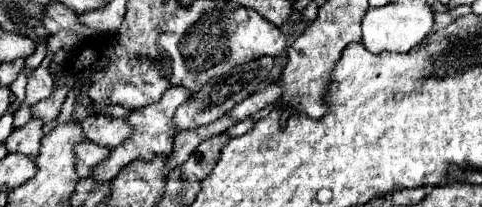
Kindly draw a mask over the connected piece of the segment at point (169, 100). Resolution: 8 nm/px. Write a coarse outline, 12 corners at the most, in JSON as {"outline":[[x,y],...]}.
{"outline":[[169,88],[159,102],[135,110],[129,142],[113,148],[97,180],[113,180],[133,160],[171,154],[175,110],[193,94]]}

